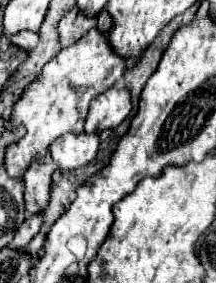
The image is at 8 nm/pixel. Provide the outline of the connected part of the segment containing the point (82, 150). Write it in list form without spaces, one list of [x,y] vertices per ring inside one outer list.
[[[66,134],[50,144],[50,152],[60,170],[76,170],[88,166],[98,152],[98,134]]]

